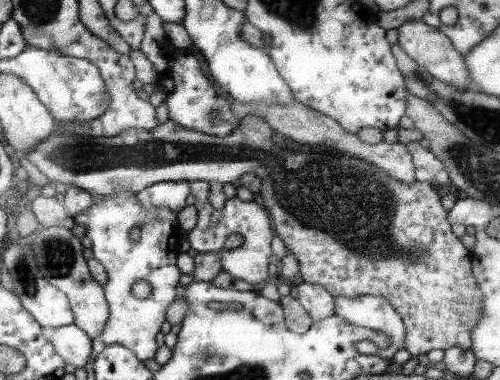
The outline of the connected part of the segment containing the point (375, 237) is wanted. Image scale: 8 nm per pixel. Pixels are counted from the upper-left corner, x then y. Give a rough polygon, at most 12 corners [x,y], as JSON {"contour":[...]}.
{"contour":[[256,114],[54,132],[94,196],[262,180],[302,282],[378,296],[412,358],[472,348],[480,286],[430,182],[292,152]]}

